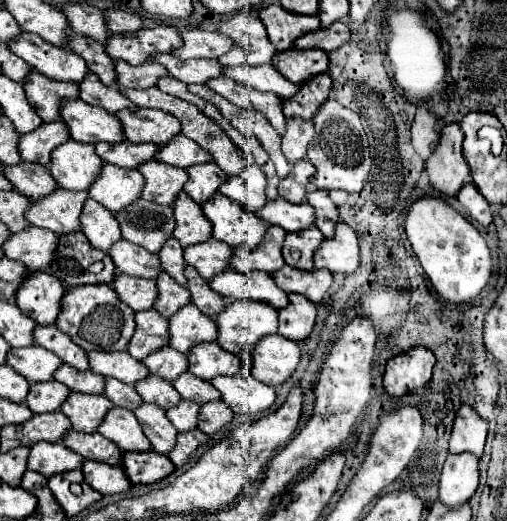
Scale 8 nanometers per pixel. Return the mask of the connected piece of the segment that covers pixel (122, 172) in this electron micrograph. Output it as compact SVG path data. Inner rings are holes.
M106 163L102 167L102 173L90 187L88 197L104 205L108 211L118 213L118 209L124 209L132 201L140 199L142 187L144 187L144 177L140 171L122 169Z

